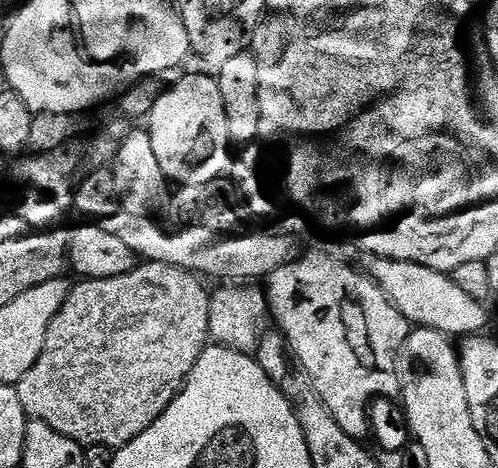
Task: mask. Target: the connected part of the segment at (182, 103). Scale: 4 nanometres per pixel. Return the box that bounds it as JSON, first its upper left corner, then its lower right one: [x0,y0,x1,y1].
[145,74,233,186]

